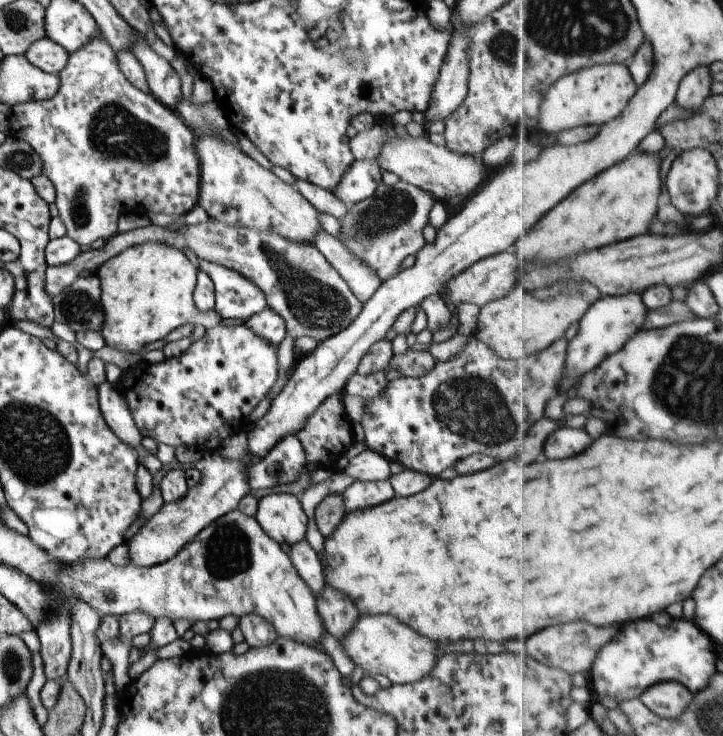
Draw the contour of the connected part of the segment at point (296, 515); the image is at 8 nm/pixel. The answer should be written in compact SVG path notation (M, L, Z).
M270 494L259 500L255 518L270 539L278 543L294 543L305 540L308 518L299 496Z

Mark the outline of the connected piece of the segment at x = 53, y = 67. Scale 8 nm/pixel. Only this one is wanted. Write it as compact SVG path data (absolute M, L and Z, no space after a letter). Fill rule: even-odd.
M45 37L36 40L24 54L26 60L40 71L58 75L67 64L69 53L60 44Z

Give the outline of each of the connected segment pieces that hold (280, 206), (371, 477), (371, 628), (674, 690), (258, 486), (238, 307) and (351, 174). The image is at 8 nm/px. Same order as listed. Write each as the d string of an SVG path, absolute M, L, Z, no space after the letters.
M212 135L198 136L195 148L201 170L198 203L217 222L257 232L277 233L285 240L312 245L323 230L320 212L300 194L295 185L282 182L238 146Z
M369 449L350 461L344 461L340 469L356 481L384 481L392 476L390 461Z
M360 614L354 627L341 639L341 644L355 666L368 670L371 677L385 675L392 684L400 685L416 683L429 675L440 647L440 644L426 635L414 632L410 626L398 622L390 614Z
M666 681L651 687L640 698L659 716L676 719L693 704L695 694L682 682Z
M296 435L285 437L262 460L249 466L251 490L268 490L281 484L294 483L307 466L305 449Z
M200 259L199 270L214 284L215 308L212 313L222 319L246 320L268 308L264 292L242 274L203 259Z
M376 159L355 160L333 194L346 205L370 199L383 184L382 173Z

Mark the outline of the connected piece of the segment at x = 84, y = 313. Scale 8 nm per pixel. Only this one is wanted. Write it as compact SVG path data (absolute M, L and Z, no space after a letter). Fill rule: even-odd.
M96 274L79 277L72 286L53 297L55 320L75 333L100 333L106 321L101 295L101 283Z

